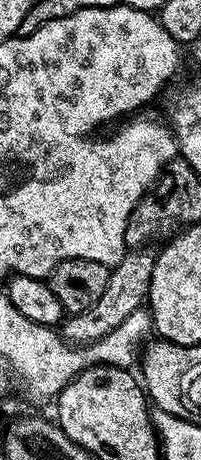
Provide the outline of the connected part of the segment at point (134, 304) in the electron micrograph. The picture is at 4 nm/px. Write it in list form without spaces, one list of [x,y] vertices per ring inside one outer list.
[[[148,247],[126,251],[120,262],[110,267],[107,287],[104,288],[99,302],[87,306],[87,310],[82,312],[66,315],[59,328],[61,339],[78,346],[93,344],[99,338],[111,334],[111,330],[115,330],[115,326],[127,322],[127,318],[131,318],[131,314],[135,314],[135,310],[146,307],[151,286],[151,274],[157,261],[156,255],[149,251]]]

